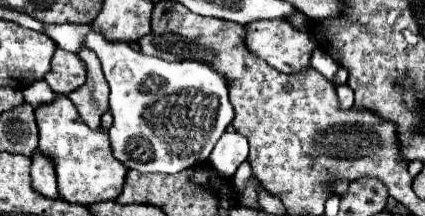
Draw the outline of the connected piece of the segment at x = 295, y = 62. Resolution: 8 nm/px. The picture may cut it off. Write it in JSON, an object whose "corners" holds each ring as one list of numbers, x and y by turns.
{"corners":[[274,18,274,20,258,20,252,22,246,34,246,46,252,54,256,54,258,58,266,60,272,68,284,72,284,74,298,74,302,70,308,68,310,64,310,54,314,50,314,42,308,34,294,30,286,20,282,18]]}

